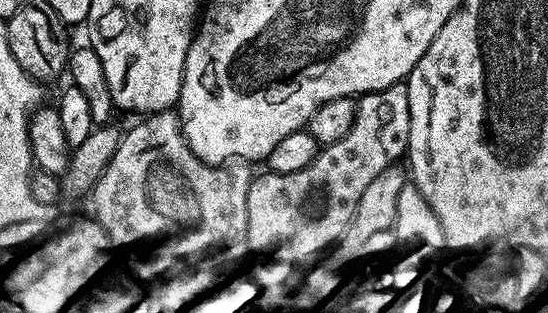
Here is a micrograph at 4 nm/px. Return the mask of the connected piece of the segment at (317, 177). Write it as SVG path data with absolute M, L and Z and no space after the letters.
M406 82L394 83L380 91L371 91L368 95L360 95L357 99L357 117L353 121L353 127L349 129L349 133L345 133L345 137L341 137L341 141L326 144L320 150L319 155L305 169L301 169L297 173L285 173L278 175L277 172L268 170L267 175L256 174L249 185L249 201L247 202L247 212L249 213L249 225L247 226L247 246L252 252L268 251L268 256L274 257L281 263L293 263L296 265L304 265L310 259L315 259L319 254L326 252L335 246L335 243L341 237L341 233L345 233L345 229L349 225L349 221L354 217L357 209L357 201L361 201L361 193L365 193L365 188L373 182L373 177L377 177L377 173L381 173L387 167L394 167L407 154L407 142L409 141L409 97L407 96Z

